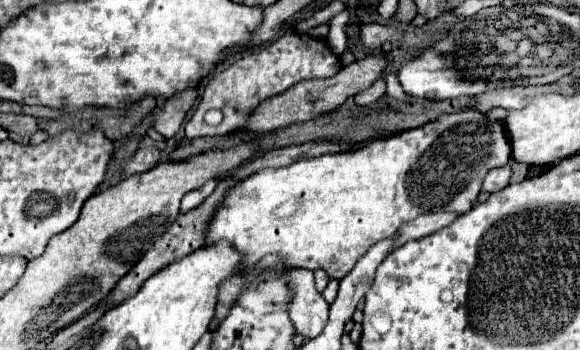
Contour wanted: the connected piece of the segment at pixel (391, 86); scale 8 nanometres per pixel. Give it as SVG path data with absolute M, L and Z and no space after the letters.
M385 72L383 78L386 83L386 92L389 96L399 100L403 100L407 97L395 74Z

